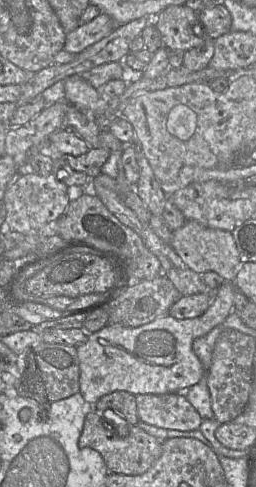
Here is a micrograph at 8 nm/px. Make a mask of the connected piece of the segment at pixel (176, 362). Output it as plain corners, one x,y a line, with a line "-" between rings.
224,281
213,292
210,307
200,316
178,320
166,314
139,327
108,323
99,331
89,334
86,342
76,347
80,369
79,392
84,400
93,406
101,397
114,391
126,391
133,395
165,394
178,392
197,384
203,376
203,366
193,350
193,342
223,324
233,312
234,293
235,282

